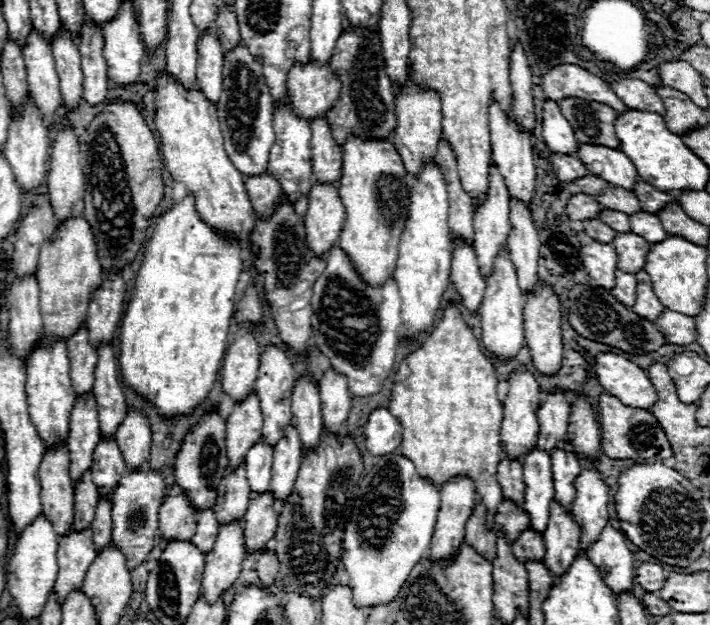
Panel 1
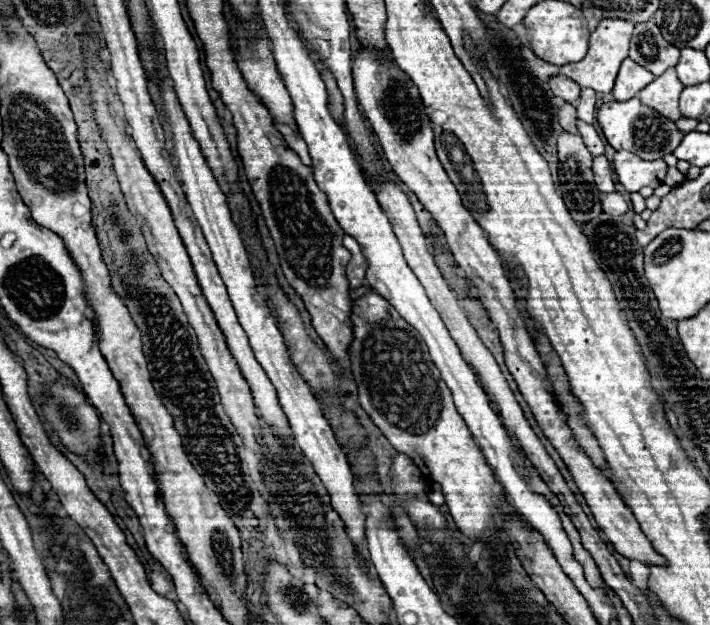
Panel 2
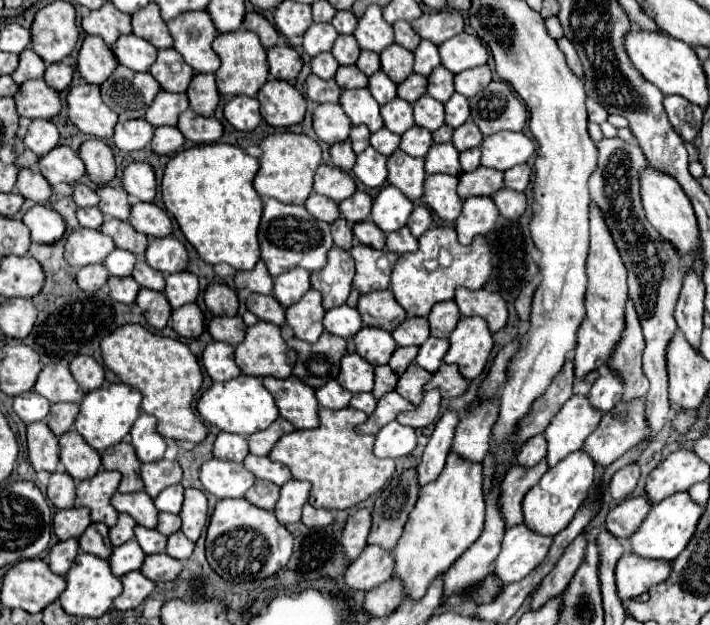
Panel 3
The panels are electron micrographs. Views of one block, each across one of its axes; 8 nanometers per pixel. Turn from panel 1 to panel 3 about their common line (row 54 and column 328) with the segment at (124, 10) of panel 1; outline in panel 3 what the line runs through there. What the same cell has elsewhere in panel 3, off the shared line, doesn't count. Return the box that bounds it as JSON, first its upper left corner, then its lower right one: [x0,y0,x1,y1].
[314,104,350,144]

